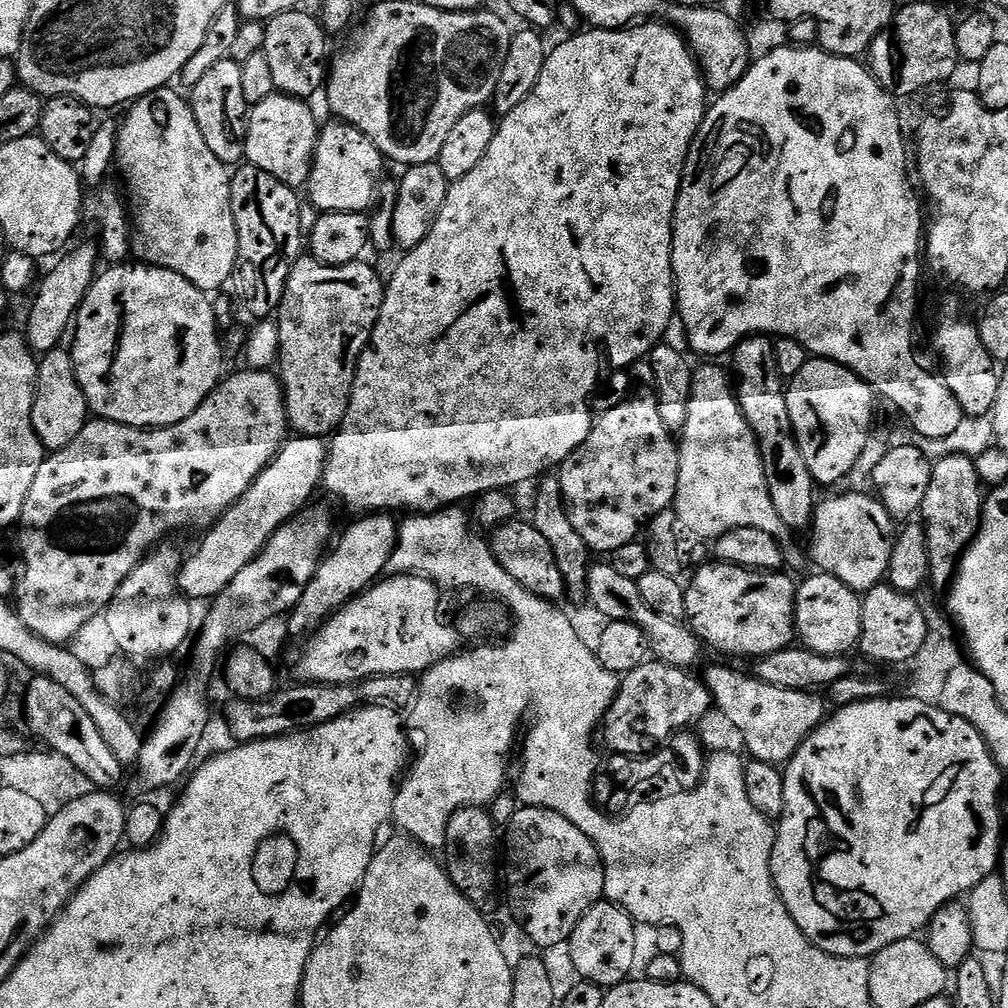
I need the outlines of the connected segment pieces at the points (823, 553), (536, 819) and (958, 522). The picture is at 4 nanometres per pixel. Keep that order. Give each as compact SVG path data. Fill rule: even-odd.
M844 492L841 496L832 496L829 500L822 499L815 505L815 513L811 519L812 556L821 573L838 578L857 594L867 594L887 577L888 563L892 557L894 543L894 521L886 510L886 506L875 495L867 496L864 492Z
M517 807L504 836L502 876L508 879L512 916L540 948L563 945L582 918L604 896L604 866L592 843L562 814L545 808Z
M944 456L932 466L930 490L922 502L919 515L928 539L928 574L931 587L947 589L953 583L961 556L980 531L980 515L986 499L976 461L971 456Z

